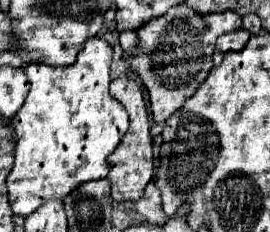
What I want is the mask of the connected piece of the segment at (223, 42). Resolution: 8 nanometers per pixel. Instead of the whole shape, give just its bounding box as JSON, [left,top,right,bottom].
[214,28,250,66]

